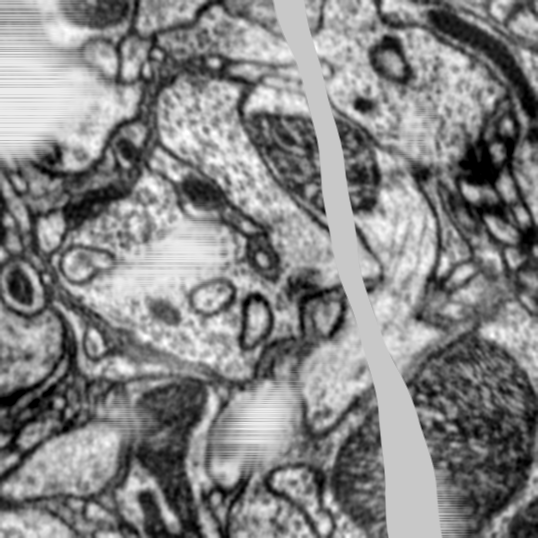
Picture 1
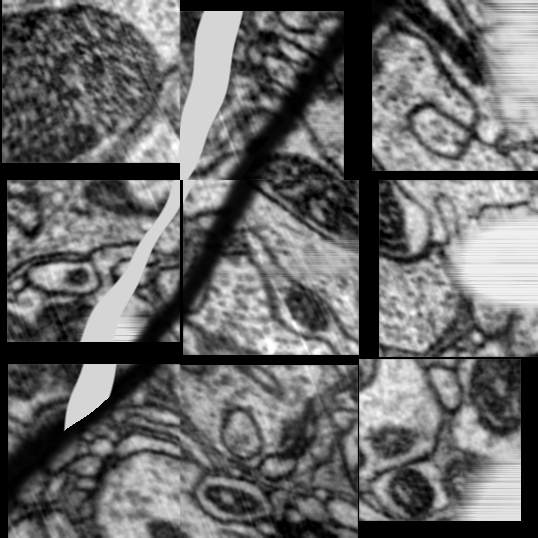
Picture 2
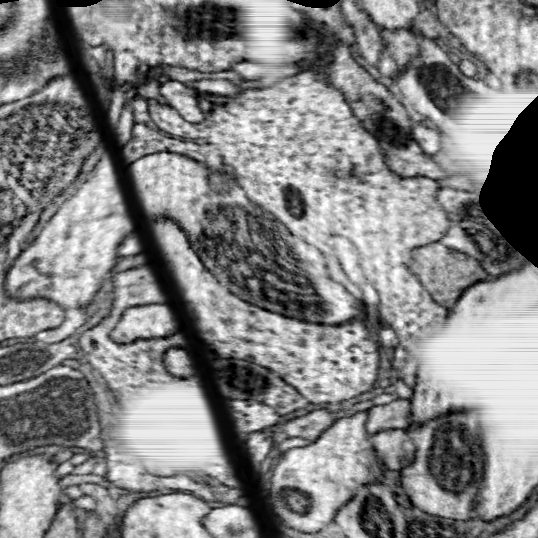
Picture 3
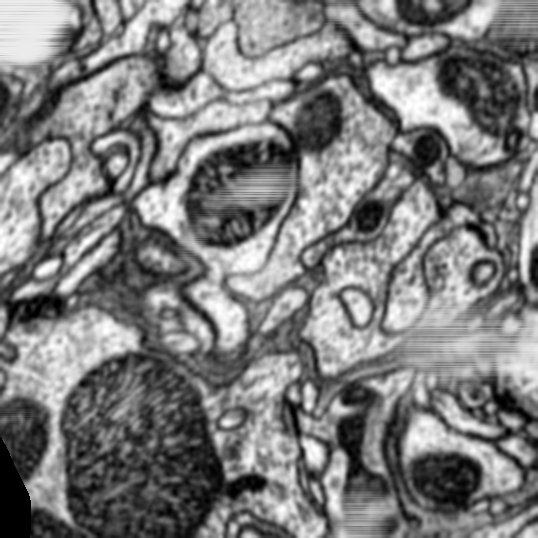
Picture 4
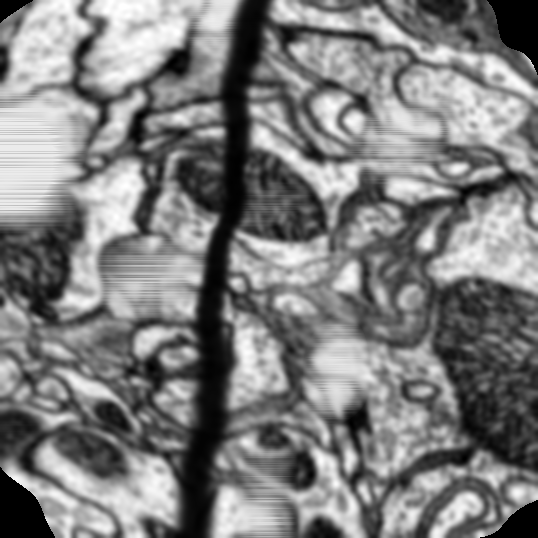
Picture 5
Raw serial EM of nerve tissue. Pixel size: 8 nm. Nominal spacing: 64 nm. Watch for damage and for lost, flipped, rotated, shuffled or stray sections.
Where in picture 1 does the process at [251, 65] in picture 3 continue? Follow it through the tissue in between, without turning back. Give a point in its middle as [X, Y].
[507, 129]

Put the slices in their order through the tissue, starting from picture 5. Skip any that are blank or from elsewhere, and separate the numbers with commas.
5, 4, 2, 1, 3

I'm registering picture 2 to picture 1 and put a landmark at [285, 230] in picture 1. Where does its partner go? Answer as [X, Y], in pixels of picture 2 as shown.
[253, 214]

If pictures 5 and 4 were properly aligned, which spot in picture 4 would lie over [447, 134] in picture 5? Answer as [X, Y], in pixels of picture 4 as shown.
[46, 230]

